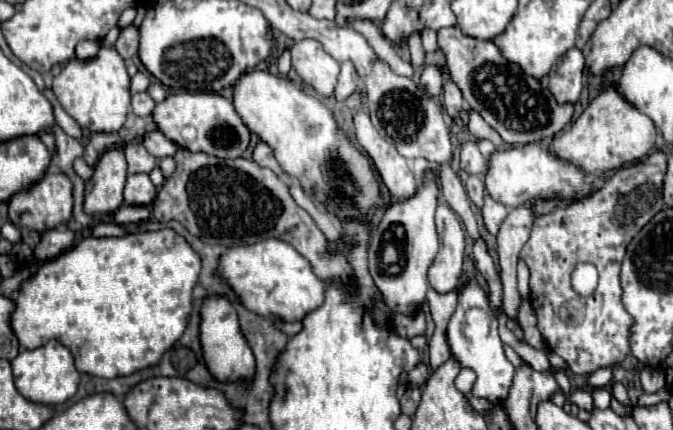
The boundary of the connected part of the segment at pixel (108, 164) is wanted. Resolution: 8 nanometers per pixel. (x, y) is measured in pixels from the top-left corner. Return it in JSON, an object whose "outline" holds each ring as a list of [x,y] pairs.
{"outline":[[[106,151],[94,167],[94,175],[86,183],[84,211],[88,215],[114,213],[122,205],[126,175],[126,159],[122,151]]]}

